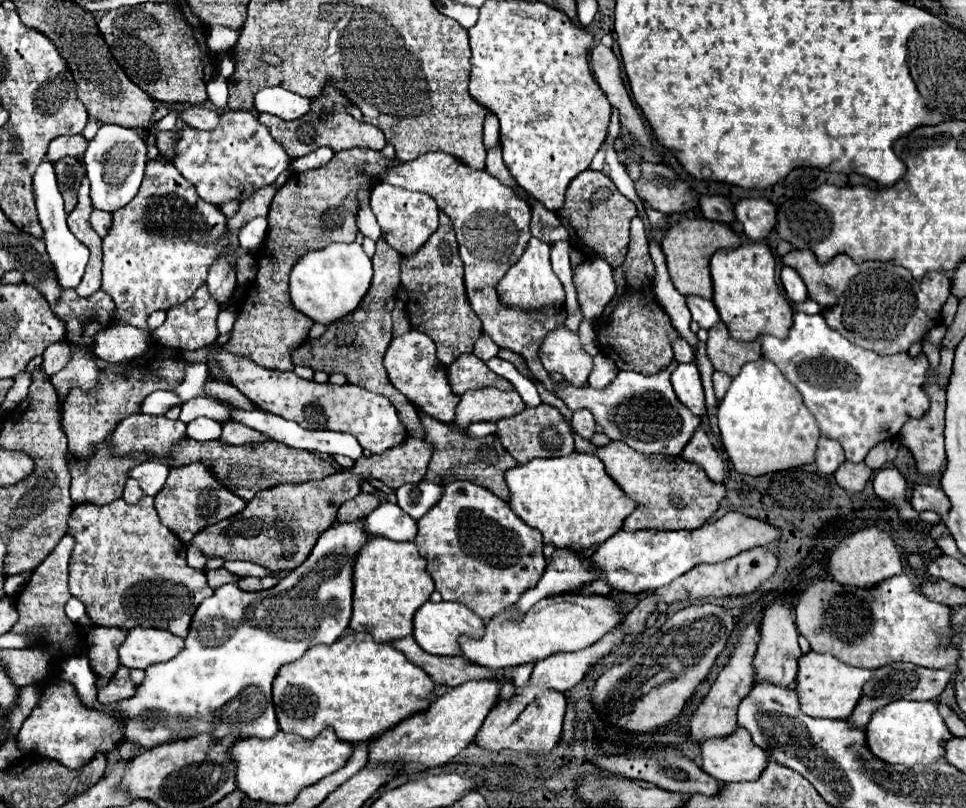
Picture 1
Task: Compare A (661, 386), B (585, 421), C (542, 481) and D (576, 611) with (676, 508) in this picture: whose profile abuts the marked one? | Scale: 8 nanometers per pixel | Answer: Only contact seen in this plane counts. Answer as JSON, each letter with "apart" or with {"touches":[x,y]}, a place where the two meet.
{"A":{"touches":[643,452]},"B":{"touches":[581,436]},"C":{"touches":[614,481]},"D":"apart"}

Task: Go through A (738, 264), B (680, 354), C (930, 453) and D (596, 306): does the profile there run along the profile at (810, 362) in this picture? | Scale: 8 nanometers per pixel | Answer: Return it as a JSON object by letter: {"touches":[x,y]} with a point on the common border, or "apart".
{"A":{"touches":[778,336]},"B":"apart","C":{"touches":[925,394]},"D":"apart"}

